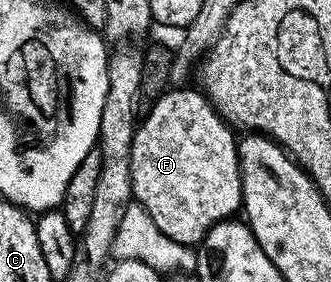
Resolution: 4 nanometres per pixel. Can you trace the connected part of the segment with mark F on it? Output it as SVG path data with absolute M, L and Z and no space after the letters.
M171 88L150 103L151 111L142 115L135 127L131 149L131 192L134 201L153 216L153 224L177 240L195 248L216 222L240 213L243 204L243 176L239 173L237 134L211 105L206 93L187 88Z

